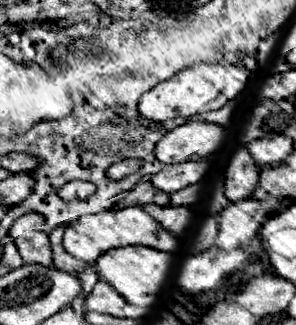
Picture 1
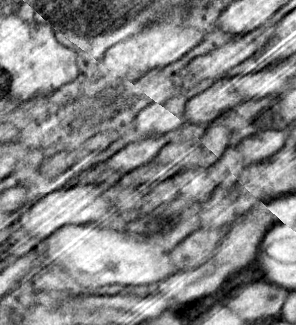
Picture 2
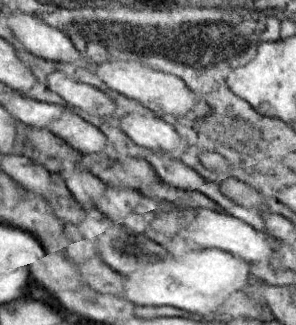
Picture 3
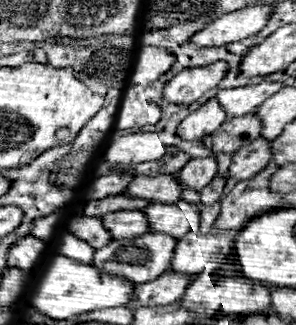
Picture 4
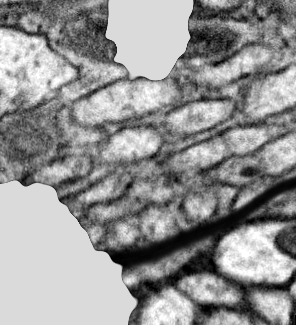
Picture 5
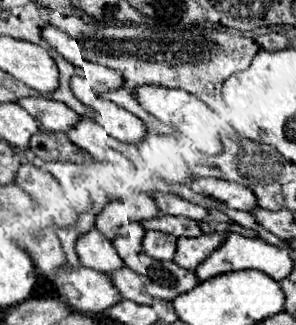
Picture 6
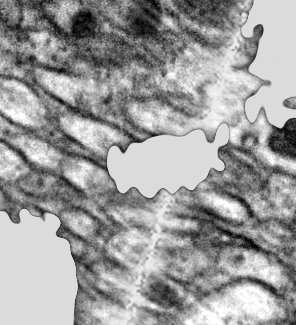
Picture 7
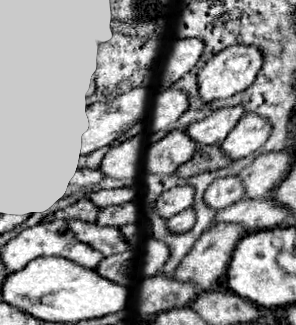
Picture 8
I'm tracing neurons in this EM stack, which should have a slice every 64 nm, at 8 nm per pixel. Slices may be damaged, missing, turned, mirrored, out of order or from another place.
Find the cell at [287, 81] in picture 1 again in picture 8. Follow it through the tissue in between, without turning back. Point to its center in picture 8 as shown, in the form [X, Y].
[212, 132]

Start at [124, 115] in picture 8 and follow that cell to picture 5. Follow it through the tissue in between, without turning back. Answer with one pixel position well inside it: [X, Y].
[122, 101]

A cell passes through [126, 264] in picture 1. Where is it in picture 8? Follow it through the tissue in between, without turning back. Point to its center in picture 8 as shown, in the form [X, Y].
[53, 289]

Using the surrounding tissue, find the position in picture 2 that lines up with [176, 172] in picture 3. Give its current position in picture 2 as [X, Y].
[131, 158]

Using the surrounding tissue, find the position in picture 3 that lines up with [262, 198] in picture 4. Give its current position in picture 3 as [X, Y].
[20, 217]

